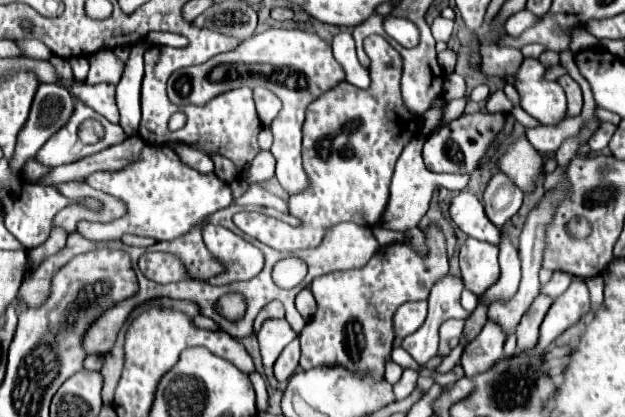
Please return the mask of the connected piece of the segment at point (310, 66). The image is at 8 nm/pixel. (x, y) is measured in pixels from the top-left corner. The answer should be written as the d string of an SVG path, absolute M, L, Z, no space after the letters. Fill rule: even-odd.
M295 28L265 30L261 34L255 34L255 38L241 42L233 52L223 52L209 58L205 64L173 72L173 76L167 82L167 96L177 106L203 106L221 92L229 92L241 86L255 88L257 84L263 84L265 88L275 92L283 102L283 110L269 124L269 130L273 134L271 154L277 160L275 176L287 194L299 194L305 192L309 184L309 178L305 176L305 170L301 166L301 126L305 118L305 108L317 96L321 96L323 92L327 92L343 80L345 72L333 58L331 46L317 34L307 34Z

